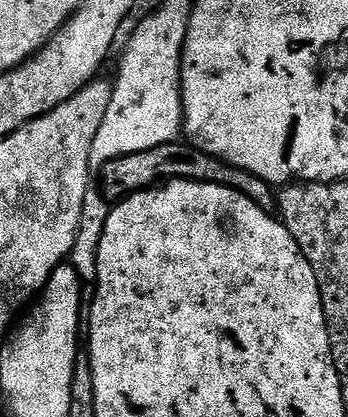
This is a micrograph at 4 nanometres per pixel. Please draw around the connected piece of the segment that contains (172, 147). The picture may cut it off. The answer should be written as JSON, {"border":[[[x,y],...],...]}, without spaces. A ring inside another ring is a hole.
{"border":[[[187,141],[162,144],[157,148],[142,149],[138,153],[118,157],[107,163],[105,167],[99,168],[98,175],[100,175],[98,190],[112,205],[128,198],[136,191],[155,188],[161,181],[185,179],[186,181],[233,187],[246,197],[250,197],[250,201],[254,201],[254,205],[258,205],[258,209],[269,213],[275,212],[278,207],[278,195],[273,184],[267,183],[265,179],[259,179],[257,175],[251,175],[246,169],[224,163],[221,159],[215,159],[210,153],[199,151],[197,147]]]}

